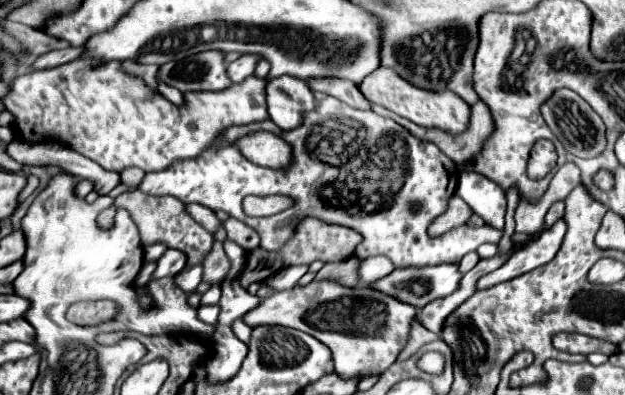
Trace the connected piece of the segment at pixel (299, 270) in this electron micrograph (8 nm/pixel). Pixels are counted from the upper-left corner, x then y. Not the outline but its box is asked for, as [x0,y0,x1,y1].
[266,265,309,291]

